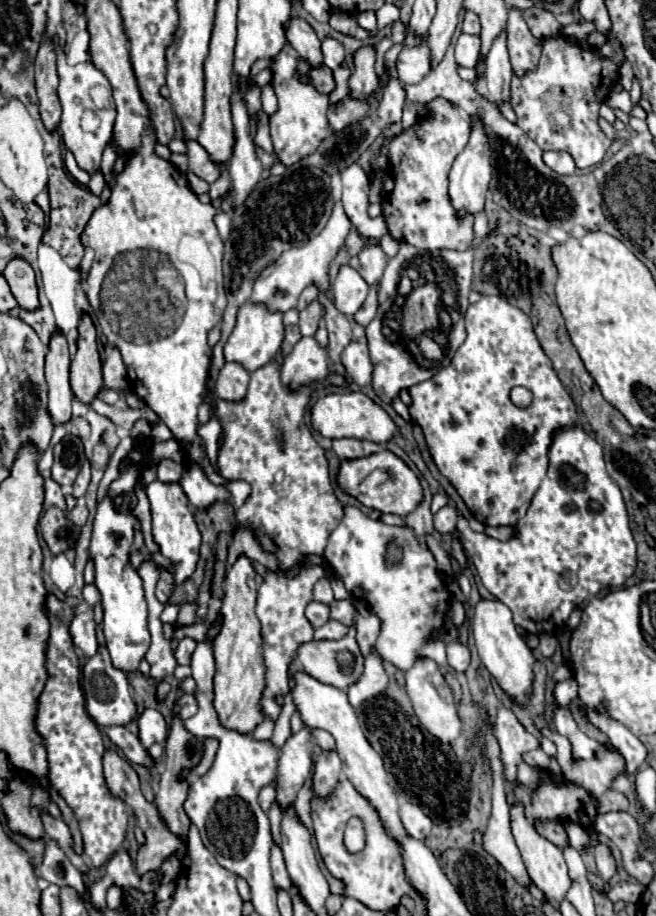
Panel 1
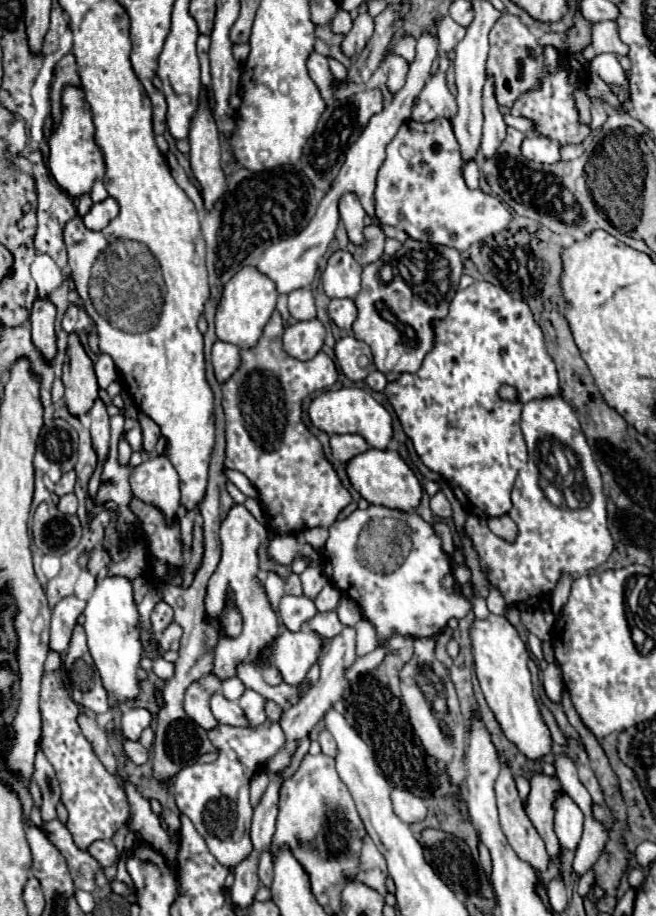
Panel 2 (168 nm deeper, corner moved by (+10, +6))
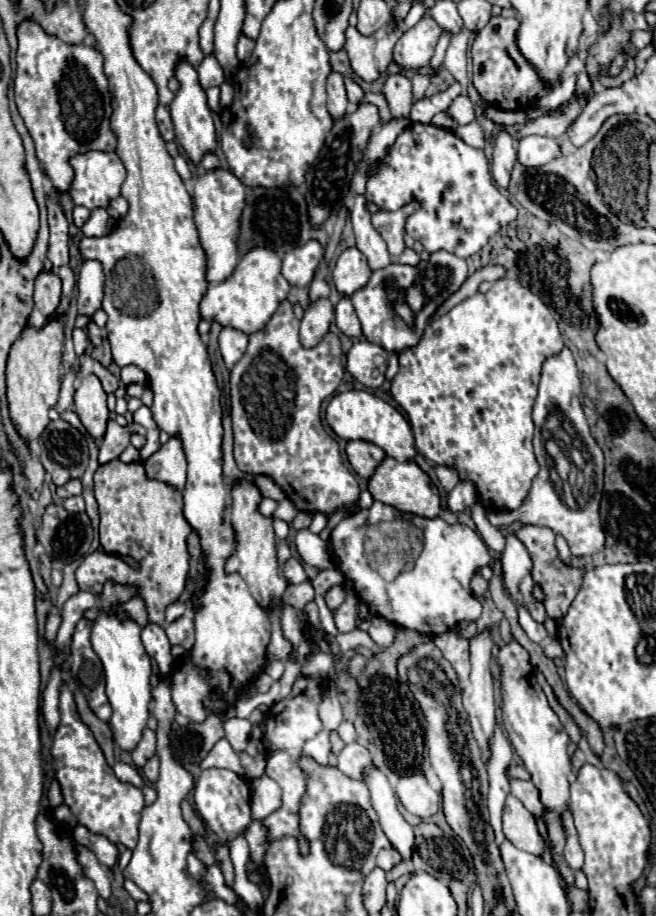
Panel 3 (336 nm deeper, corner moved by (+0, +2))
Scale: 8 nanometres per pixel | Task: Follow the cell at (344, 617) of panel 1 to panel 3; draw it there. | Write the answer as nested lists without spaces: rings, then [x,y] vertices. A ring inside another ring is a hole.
[[[332,587],[332,589],[326,593],[326,605],[328,605],[332,611],[336,611],[336,609],[344,603],[344,597],[346,597],[346,593],[344,593],[342,587]]]

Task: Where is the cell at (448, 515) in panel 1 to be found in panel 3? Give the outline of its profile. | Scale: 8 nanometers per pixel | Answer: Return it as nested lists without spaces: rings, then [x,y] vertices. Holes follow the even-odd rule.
[[[458,481],[458,485],[448,495],[448,509],[452,513],[460,513],[466,507],[472,507],[474,503],[476,503],[476,491],[474,491],[472,483]]]

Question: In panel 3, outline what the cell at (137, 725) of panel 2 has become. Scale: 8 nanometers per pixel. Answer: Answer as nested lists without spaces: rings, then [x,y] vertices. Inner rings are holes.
[[[144,729],[140,743],[132,749],[132,759],[138,767],[142,767],[156,753],[156,733],[152,729]]]

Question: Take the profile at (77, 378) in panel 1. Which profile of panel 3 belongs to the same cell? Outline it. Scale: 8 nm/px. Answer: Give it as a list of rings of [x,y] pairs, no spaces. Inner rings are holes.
[[[94,373],[82,379],[74,395],[74,405],[86,431],[94,439],[102,439],[108,421],[108,405],[106,405],[106,393],[102,389],[102,383]]]

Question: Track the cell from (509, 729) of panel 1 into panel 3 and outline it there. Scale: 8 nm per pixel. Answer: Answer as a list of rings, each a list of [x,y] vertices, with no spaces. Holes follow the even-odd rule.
[[[508,795],[508,799],[506,799],[502,823],[504,823],[506,839],[512,841],[518,849],[528,851],[538,857],[544,853],[546,841],[538,831],[536,819],[514,795]]]

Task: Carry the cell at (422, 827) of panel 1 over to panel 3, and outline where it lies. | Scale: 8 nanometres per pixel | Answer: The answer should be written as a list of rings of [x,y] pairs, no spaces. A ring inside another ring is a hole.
[[[424,775],[402,777],[396,785],[396,795],[400,797],[402,805],[420,819],[432,817],[440,807],[440,793]]]

